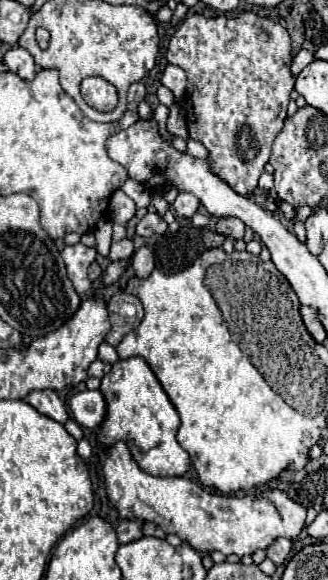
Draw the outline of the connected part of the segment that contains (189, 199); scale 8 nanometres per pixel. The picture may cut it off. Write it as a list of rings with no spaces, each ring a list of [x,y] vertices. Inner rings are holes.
[[[178,192],[178,196],[176,196],[176,200],[174,200],[172,206],[174,206],[174,210],[176,210],[178,216],[182,216],[182,218],[192,218],[192,216],[196,214],[200,202],[198,202],[198,198],[196,198],[194,194],[190,194],[190,192]]]

